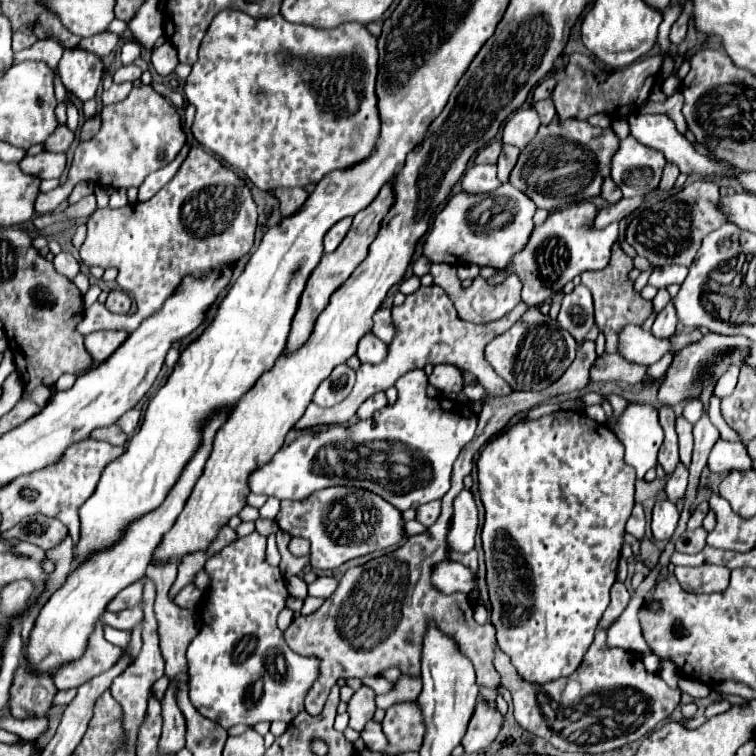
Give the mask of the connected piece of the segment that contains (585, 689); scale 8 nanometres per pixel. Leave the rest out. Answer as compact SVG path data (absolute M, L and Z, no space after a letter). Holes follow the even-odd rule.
M615 582L613 588L611 588L611 604L607 606L603 618L599 620L595 642L587 650L587 656L585 656L583 664L571 676L553 680L551 684L543 686L543 692L547 692L547 696L551 696L551 700L555 700L563 706L577 704L579 700L587 698L591 692L595 692L595 694L603 692L605 696L609 692L613 696L613 692L615 692L617 698L627 700L627 708L631 708L631 712L635 712L635 716L639 716L639 720L635 720L635 724L639 724L639 728L635 728L635 732L619 732L619 744L623 744L623 746L651 734L663 720L667 720L673 714L673 710L681 704L681 694L683 694L681 688L667 686L667 682L659 674L649 674L643 666L643 660L637 658L635 654L631 654L627 650L621 650L621 648L609 648L607 646L607 630L623 614L623 610L629 604L629 598L631 598L631 594L625 588L625 584ZM569 686L575 686L577 694L569 694L567 692Z

